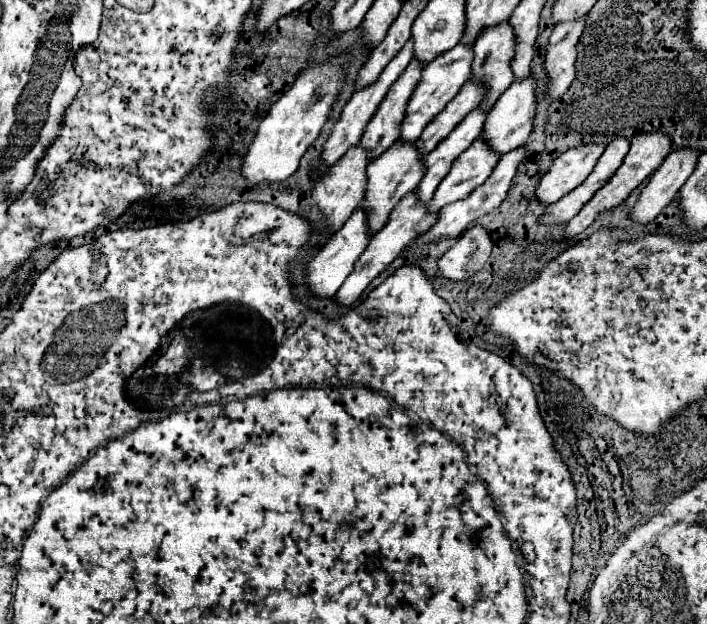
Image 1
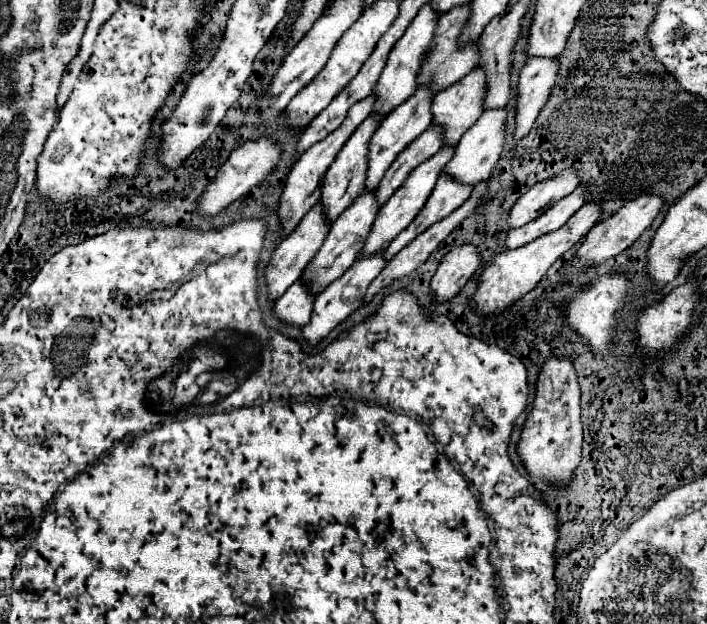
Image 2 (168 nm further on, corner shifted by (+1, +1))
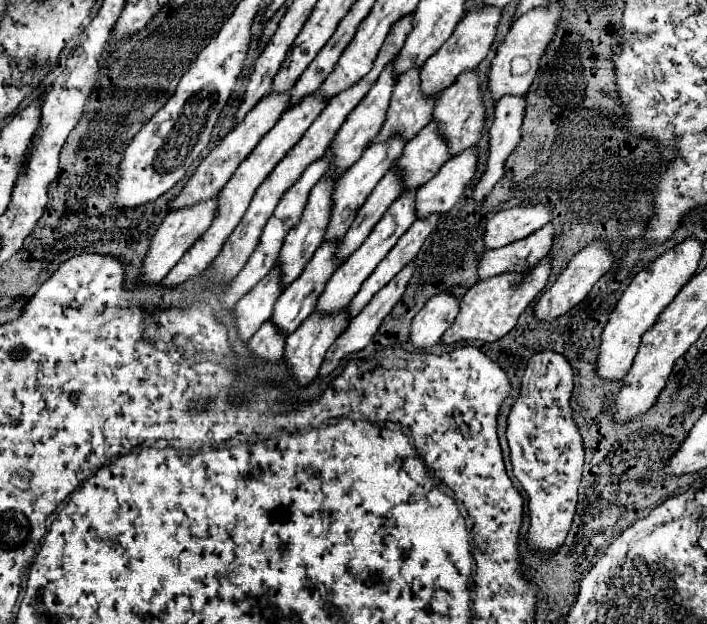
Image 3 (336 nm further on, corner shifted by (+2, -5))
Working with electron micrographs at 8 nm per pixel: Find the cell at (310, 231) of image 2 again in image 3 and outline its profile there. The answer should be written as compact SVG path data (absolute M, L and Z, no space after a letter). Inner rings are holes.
M274 267L256 287L246 293L234 307L232 315L238 327L240 341L248 341L258 327L270 319L274 303L282 295L280 287L280 269Z

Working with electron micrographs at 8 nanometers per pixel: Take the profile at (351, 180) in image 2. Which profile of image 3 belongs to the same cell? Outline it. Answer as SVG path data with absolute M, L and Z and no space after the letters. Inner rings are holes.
M324 175L314 185L314 189L310 191L308 203L302 211L300 223L296 223L290 229L290 233L286 235L286 239L282 243L282 251L280 251L276 263L282 263L282 283L286 283L286 287L302 275L306 263L310 263L314 251L322 245L322 237L326 233L326 225L328 225L328 217L330 217L330 209L332 209L332 187L334 187L334 183L336 183L336 179L332 179L330 175Z

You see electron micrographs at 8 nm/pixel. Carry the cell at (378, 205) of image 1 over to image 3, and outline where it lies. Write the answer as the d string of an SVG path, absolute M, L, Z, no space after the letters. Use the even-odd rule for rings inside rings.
M330 241L330 243L322 243L322 247L318 247L318 251L314 253L312 261L306 265L304 273L290 285L282 291L282 299L278 299L278 305L274 305L274 315L270 317L270 321L278 327L278 331L282 331L284 335L290 335L294 333L300 323L314 311L316 307L316 301L318 301L318 295L324 291L324 285L326 281L332 277L332 273L336 271L336 263L338 259L334 257L334 251L336 251L336 245L338 241Z

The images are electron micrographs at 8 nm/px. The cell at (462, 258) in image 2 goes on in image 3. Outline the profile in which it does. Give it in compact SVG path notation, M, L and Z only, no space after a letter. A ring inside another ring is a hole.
M448 291L436 293L422 311L414 317L410 327L410 341L416 349L428 349L440 341L444 331L454 323L460 311L458 299L452 297Z

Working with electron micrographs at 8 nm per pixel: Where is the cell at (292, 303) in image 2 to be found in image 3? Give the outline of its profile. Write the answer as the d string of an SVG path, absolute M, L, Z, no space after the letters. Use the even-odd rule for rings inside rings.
M264 323L248 341L248 351L262 363L274 363L282 357L286 335L282 335L272 323Z

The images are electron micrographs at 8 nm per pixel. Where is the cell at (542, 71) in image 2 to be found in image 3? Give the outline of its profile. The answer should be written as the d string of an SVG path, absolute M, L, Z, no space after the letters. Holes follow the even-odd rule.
M502 97L494 107L494 119L490 125L488 159L484 163L482 177L478 179L472 197L474 203L482 203L484 197L504 175L504 161L520 141L520 127L524 119L526 99L524 97Z

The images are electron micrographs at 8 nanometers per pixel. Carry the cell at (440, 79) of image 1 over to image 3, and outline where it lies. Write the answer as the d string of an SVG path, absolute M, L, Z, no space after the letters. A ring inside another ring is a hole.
M394 137L386 143L378 143L378 145L372 145L368 147L362 157L338 179L338 183L334 185L334 211L330 213L330 231L326 231L326 239L324 241L330 241L330 239L336 239L336 237L342 237L350 223L354 221L356 217L356 211L364 205L364 199L372 193L372 189L378 185L378 181L388 173L388 167L398 159L398 155L402 155L402 147L404 147L404 141L400 137Z

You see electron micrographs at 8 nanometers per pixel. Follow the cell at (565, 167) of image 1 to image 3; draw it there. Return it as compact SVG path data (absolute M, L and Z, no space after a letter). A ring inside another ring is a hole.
M544 205L512 207L496 213L484 227L484 249L498 249L520 241L550 221L550 209Z

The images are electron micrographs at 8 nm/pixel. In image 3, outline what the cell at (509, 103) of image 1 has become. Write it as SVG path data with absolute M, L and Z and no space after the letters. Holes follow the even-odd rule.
M476 147L462 151L458 157L442 165L438 175L416 191L416 219L450 211L464 193L476 171Z

